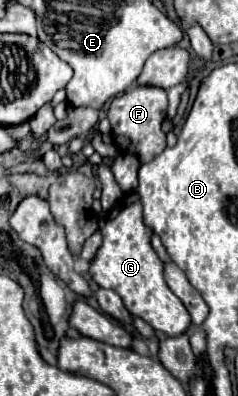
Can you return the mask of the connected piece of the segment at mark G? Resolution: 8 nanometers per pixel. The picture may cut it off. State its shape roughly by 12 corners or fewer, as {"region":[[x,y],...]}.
{"region":[[137,193],[101,225],[93,281],[167,337],[193,321]]}

